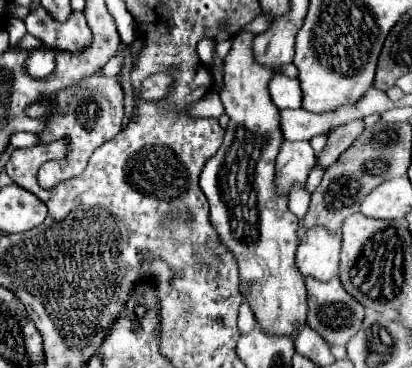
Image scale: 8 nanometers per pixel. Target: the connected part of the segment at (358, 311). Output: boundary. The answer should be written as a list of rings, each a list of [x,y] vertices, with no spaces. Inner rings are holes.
[[[312,276],[306,278],[306,290],[308,290],[308,316],[306,322],[322,334],[322,338],[332,346],[332,344],[346,344],[350,336],[354,336],[360,330],[362,318],[364,318],[364,308],[358,300],[354,300],[338,280],[338,276],[330,278],[328,282],[314,280]]]

